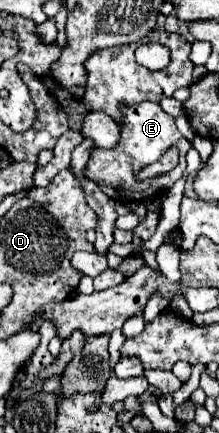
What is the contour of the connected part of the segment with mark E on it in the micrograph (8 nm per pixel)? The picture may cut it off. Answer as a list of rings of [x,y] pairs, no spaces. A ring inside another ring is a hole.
[[[143,102],[137,106],[127,106],[123,108],[123,128],[121,128],[121,140],[117,144],[117,148],[97,148],[95,156],[91,156],[89,164],[87,164],[87,178],[93,180],[95,184],[99,184],[99,188],[111,196],[115,202],[143,202],[145,198],[157,196],[163,190],[169,190],[185,172],[187,162],[185,162],[185,154],[191,148],[191,142],[187,138],[181,136],[181,132],[175,126],[175,118],[171,114],[167,114],[159,104],[155,102]],[[171,146],[177,146],[179,150],[179,164],[161,176],[149,178],[149,180],[137,180],[137,174],[147,166],[157,162]]]

